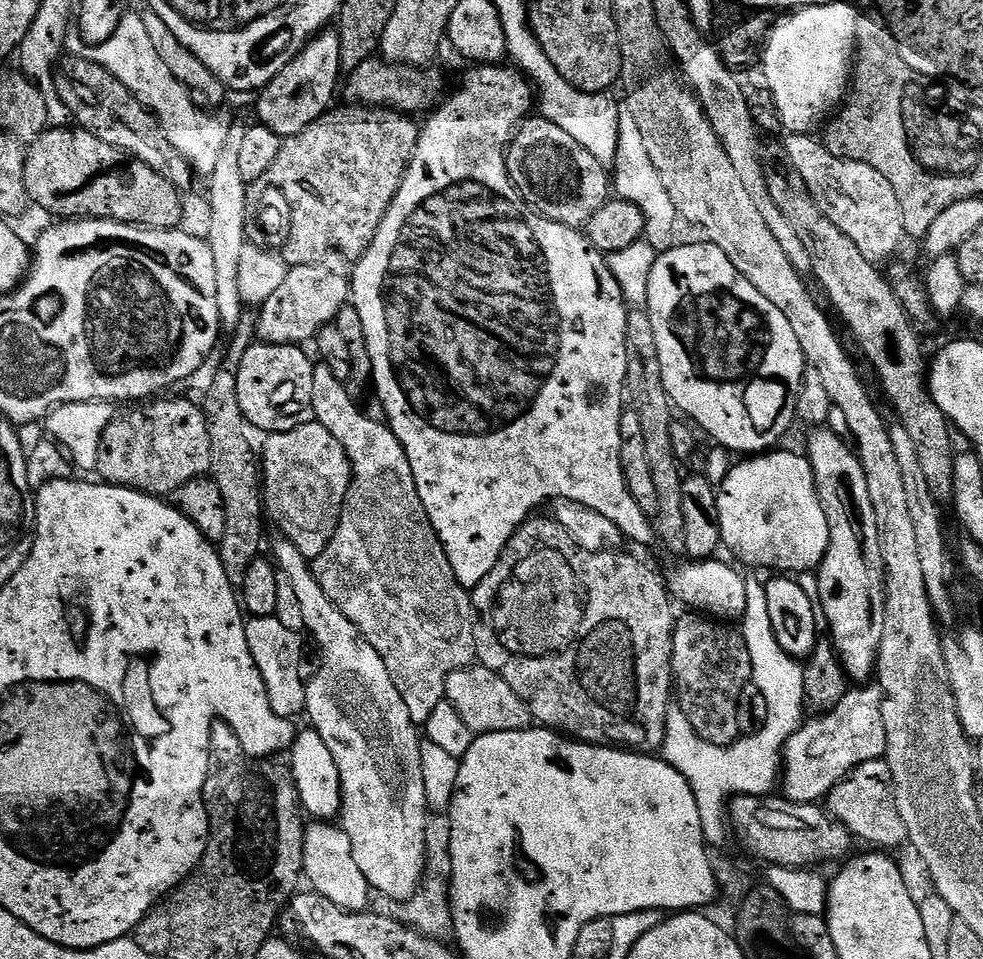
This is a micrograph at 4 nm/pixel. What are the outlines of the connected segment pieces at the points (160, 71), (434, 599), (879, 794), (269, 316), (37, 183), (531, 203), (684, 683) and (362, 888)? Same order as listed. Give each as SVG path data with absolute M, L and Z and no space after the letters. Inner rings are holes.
M138 14L121 15L118 30L114 30L105 44L97 44L91 49L90 59L114 74L114 78L118 78L126 90L133 92L144 103L145 108L160 121L174 150L182 154L197 177L211 176L218 162L218 154L222 154L229 125L223 124L216 114L199 108L192 101L192 95L182 86L182 82L178 82L178 78L174 78L174 74L170 74L166 62L162 62L158 50L154 50L154 42L150 42L150 36L146 34L146 28Z
M313 367L312 411L318 423L326 426L326 430L330 430L330 434L334 434L334 438L338 438L338 442L342 442L348 460L352 464L352 481L344 499L340 521L334 530L334 538L330 538L326 550L322 550L318 559L311 561L312 572L318 578L318 586L322 586L326 598L330 598L330 602L334 602L337 610L358 629L365 640L370 642L370 646L374 646L374 650L378 650L382 662L386 662L386 670L390 672L390 678L394 682L398 694L401 695L402 702L406 704L406 710L410 710L413 724L422 726L427 723L432 711L445 699L444 683L447 682L449 674L457 672L459 668L469 667L477 659L474 628L472 632L471 626L468 625L468 615L473 615L474 612L472 597L465 589L461 588L460 583L454 578L452 567L444 554L444 548L441 547L440 540L437 539L431 524L428 523L428 515L424 512L424 507L418 498L418 492L414 486L414 474L410 470L410 462L406 458L403 446L400 445L398 438L387 423L381 422L379 424L378 421L371 420L356 404L359 403L348 395L345 381L340 380L326 367Z
M885 759L871 760L856 767L847 779L828 793L826 810L855 839L862 839L870 846L893 850L907 843L908 831L898 810L892 771Z
M339 255L317 263L289 267L286 282L259 307L256 335L265 344L303 345L315 339L325 325L333 323L351 297L351 265Z
M52 126L31 141L24 153L24 181L29 201L56 216L52 218L116 220L163 232L183 225L181 189L128 152L102 142L79 126Z
M539 114L525 119L516 129L512 143L506 149L506 155L508 176L516 187L516 193L524 199L525 205L535 215L542 216L546 220L553 220L568 228L580 230L610 200L610 172L606 165L598 162L598 158L594 158L594 154L590 154L586 146L578 146L578 142L574 142L574 138L570 138L570 134L566 134L562 126L554 126L554 122L545 120Z
M684 614L684 616L675 621L672 629L672 682L674 685L674 704L675 707L682 710L682 714L686 718L686 722L690 722L690 726L694 726L694 730L698 733L703 740L710 742L714 746L730 746L741 739L741 732L738 726L738 714L736 713L736 707L738 706L739 694L744 686L750 683L752 678L752 659L748 653L748 647L744 641L743 635L739 631L736 632L735 627L729 626L724 622L717 622L715 619L709 618L704 614Z
M312 822L305 827L303 875L315 892L330 898L334 906L342 906L347 912L362 912L369 907L370 889L362 870L358 870L358 862L354 862L354 846L350 846L343 827L335 823Z

